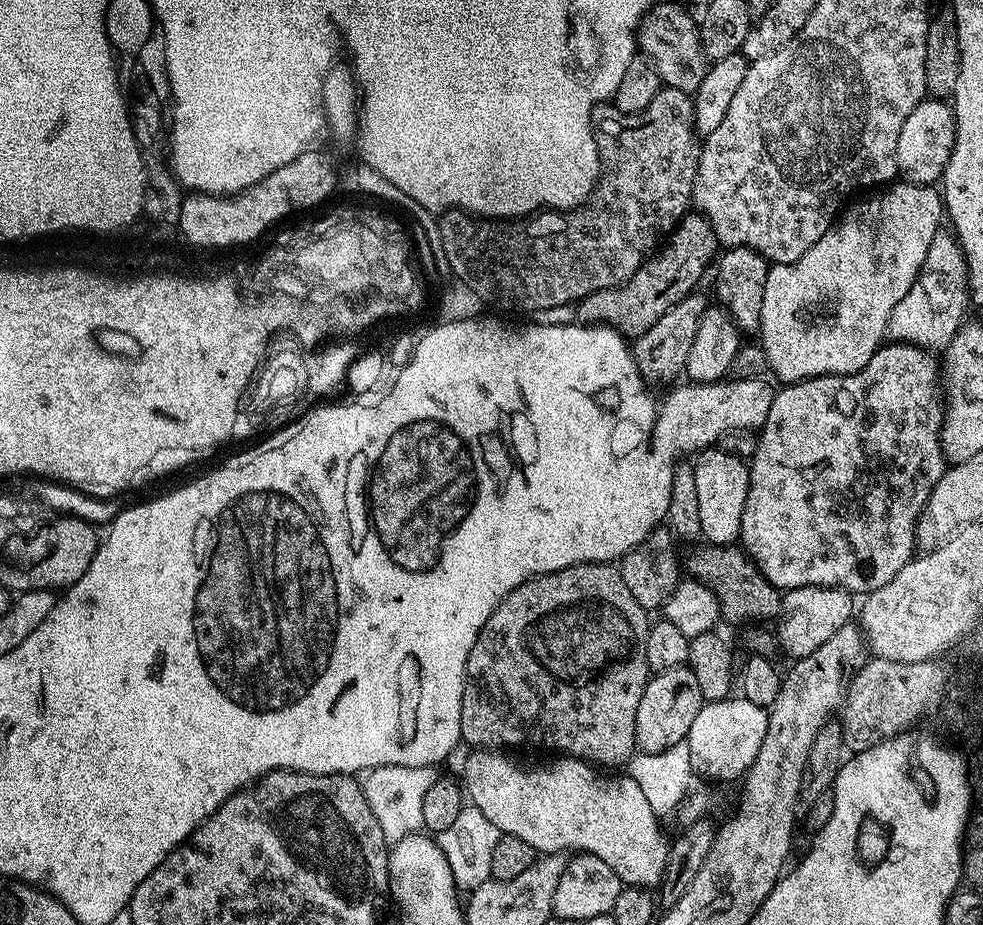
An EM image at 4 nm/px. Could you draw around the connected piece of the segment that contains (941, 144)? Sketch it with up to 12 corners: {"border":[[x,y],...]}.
{"border":[[925,98],[898,134],[896,167],[935,185],[954,150],[956,117]]}

